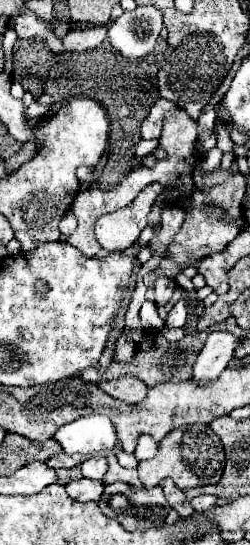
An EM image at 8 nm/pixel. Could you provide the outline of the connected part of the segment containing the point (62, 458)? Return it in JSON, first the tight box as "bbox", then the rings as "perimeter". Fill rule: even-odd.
{"bbox":[46,451,80,469],"perimeter":[[[60,451],[58,455],[54,455],[54,457],[50,457],[46,461],[46,465],[52,467],[52,469],[72,469],[78,463],[80,463],[80,455],[78,453],[76,455],[68,455],[64,451]]]}

